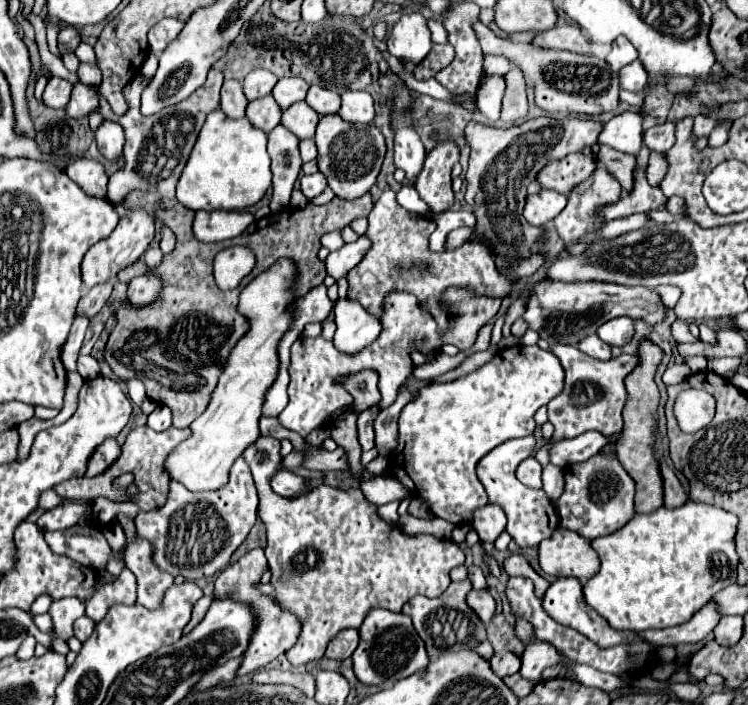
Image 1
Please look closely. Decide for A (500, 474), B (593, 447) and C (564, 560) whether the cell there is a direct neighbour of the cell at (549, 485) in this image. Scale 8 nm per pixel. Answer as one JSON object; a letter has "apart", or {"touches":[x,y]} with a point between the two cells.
{"A":{"touches":[547,495]},"B":{"touches":[556,465]},"C":"apart"}

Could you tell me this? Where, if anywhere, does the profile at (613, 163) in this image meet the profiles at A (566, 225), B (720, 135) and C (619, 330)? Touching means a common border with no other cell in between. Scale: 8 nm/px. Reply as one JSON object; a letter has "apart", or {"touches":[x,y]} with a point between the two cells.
{"A":{"touches":[612,176]},"B":"apart","C":"apart"}

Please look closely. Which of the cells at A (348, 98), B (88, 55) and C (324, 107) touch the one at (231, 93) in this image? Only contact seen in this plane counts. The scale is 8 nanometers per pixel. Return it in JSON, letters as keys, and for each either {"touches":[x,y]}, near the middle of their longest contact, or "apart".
{"A":"apart","B":"apart","C":"apart"}

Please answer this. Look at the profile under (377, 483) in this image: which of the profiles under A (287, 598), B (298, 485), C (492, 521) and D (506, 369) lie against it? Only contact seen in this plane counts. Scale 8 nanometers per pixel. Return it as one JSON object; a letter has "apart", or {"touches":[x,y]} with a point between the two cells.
{"A":{"touches":[366,499]},"B":"apart","C":"apart","D":{"touches":[399,482]}}

